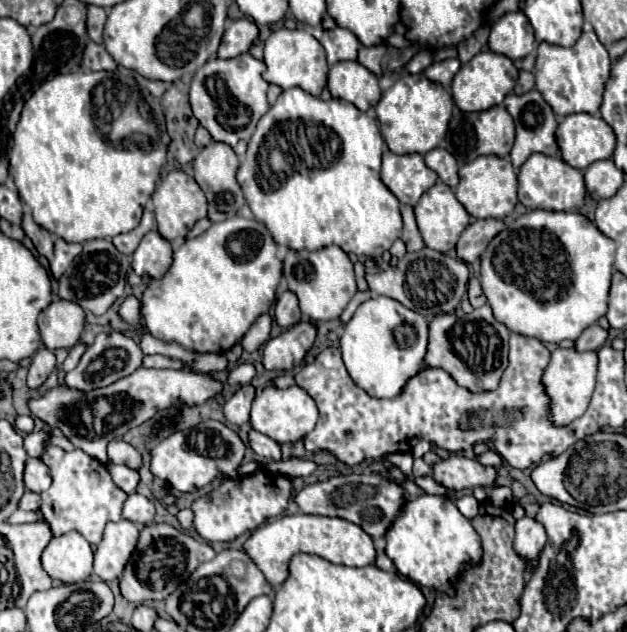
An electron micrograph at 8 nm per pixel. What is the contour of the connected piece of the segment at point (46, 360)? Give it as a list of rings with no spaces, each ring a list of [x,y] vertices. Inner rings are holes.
[[[41,348],[41,350],[35,354],[35,358],[33,358],[31,366],[29,366],[27,384],[29,384],[31,388],[41,386],[43,380],[49,376],[49,372],[51,372],[53,368],[55,368],[55,354],[53,354],[51,350],[47,350],[47,348]]]

